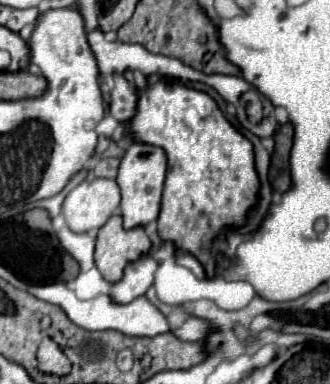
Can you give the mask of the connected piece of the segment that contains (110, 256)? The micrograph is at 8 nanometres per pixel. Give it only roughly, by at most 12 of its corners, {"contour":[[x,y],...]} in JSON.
{"contour":[[115,214],[97,232],[95,266],[121,280],[131,260],[149,252],[143,228],[123,230]]}

